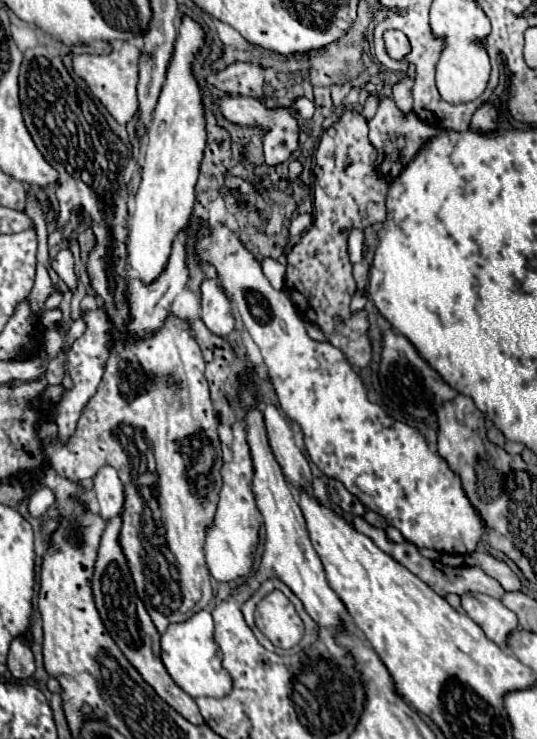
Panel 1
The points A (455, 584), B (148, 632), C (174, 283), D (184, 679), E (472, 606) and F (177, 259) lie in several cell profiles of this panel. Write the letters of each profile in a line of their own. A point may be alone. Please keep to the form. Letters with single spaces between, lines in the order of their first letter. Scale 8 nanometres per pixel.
A
B
C F
D
E

